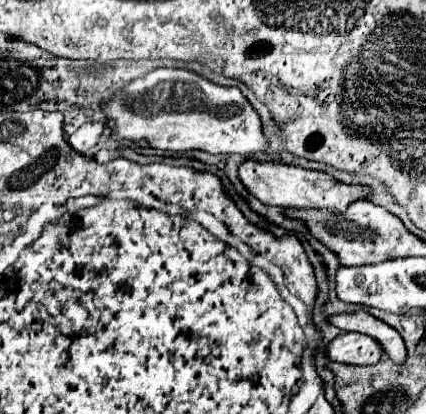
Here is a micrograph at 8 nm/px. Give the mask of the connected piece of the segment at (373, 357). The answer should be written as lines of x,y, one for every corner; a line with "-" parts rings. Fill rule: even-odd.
341,333
329,343
327,355
339,363
375,365
385,353
381,353
381,345
377,345
371,337
361,333

